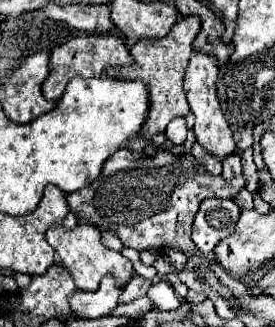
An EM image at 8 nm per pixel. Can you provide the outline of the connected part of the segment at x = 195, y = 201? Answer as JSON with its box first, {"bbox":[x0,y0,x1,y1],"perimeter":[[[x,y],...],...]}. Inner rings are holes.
{"bbox":[66,149,244,255],"perimeter":[[[118,149],[104,163],[100,177],[88,187],[68,193],[66,203],[78,223],[112,231],[120,237],[124,247],[152,253],[176,249],[194,255],[198,249],[190,239],[190,229],[200,203],[210,197],[236,197],[244,185],[244,175],[230,181],[222,175],[208,175],[190,153],[174,155],[170,151],[156,151],[152,157],[142,157],[128,149]]]}

